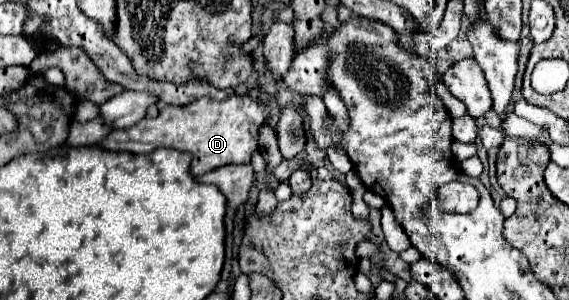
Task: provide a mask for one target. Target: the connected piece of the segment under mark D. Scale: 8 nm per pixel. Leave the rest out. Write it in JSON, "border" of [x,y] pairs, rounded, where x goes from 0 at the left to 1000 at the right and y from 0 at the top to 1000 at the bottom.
{"border":[[[411,310],[397,337],[380,337],[369,323],[351,323],[323,357],[292,350],[274,397],[253,390],[232,423],[197,437],[176,490],[193,503],[225,510],[264,510],[278,490],[302,490],[313,503],[337,510],[337,577],[344,590],[404,543],[439,543],[443,517],[453,503],[457,423],[475,397],[475,350],[436,317]]]}

